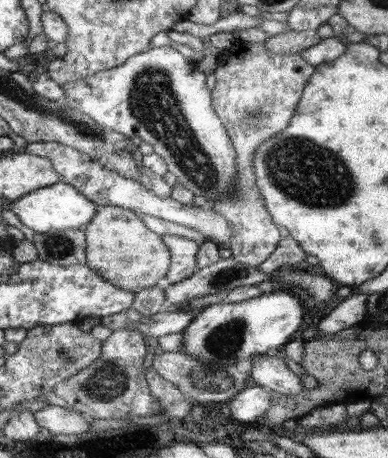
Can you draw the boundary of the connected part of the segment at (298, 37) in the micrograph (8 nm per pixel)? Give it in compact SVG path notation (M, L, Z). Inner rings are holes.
M288 30L288 32L270 37L265 42L266 49L272 55L290 55L302 53L304 50L312 48L312 46L317 46L322 42L322 38L315 31L298 33L294 30Z

